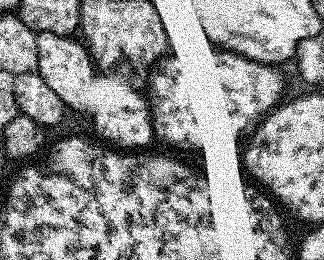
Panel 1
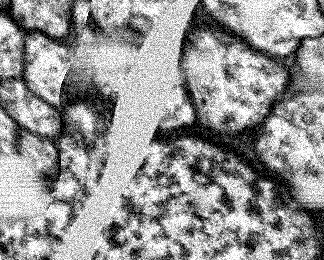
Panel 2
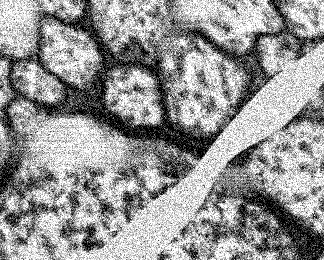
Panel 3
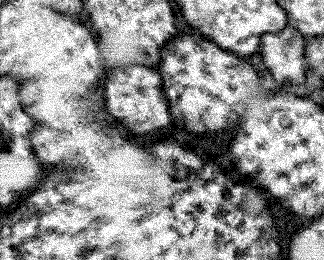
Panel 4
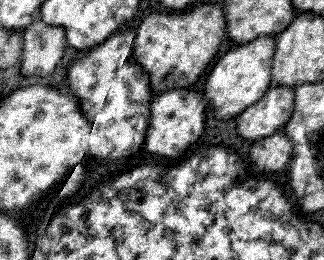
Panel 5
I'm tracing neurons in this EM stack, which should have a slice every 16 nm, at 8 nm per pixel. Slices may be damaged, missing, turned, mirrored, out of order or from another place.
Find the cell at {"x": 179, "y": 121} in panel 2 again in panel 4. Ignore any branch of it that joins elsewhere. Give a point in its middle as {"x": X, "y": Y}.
{"x": 134, "y": 94}

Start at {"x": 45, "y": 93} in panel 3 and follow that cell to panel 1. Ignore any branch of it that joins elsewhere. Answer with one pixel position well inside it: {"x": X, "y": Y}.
{"x": 34, "y": 97}

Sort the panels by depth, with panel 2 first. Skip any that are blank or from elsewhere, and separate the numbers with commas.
2, 4, 5, 3, 1

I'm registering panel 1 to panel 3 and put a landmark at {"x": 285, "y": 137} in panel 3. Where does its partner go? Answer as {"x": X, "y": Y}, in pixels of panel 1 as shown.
{"x": 290, "y": 116}

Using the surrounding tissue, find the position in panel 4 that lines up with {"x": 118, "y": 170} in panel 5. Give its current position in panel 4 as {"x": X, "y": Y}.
{"x": 197, "y": 148}

